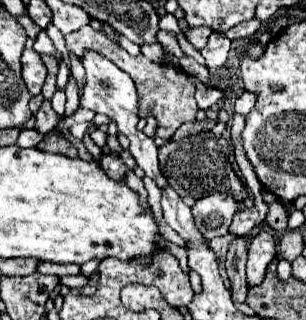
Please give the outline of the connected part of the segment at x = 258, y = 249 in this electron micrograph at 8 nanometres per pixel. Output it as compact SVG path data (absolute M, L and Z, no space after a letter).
M261 230L249 242L249 260L247 260L247 282L255 286L263 280L267 264L277 256L277 240L271 232Z

